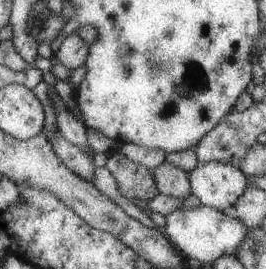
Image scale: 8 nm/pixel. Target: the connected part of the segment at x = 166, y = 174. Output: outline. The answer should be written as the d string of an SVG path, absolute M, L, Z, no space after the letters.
M165 161L149 171L158 193L171 195L171 197L185 197L191 194L186 171Z

